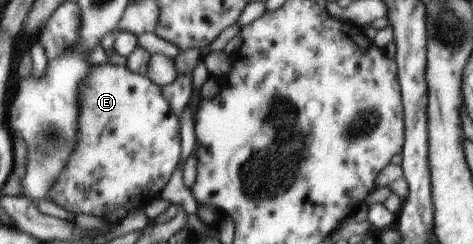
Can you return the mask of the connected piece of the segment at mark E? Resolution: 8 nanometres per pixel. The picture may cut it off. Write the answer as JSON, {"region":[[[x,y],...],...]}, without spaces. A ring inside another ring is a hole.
{"region":[[[94,65],[94,69],[91,69],[90,75],[85,81],[82,81],[82,93],[81,93],[81,119],[79,119],[79,135],[77,149],[75,153],[71,155],[67,167],[63,169],[63,173],[59,175],[59,179],[55,181],[53,189],[51,189],[50,197],[55,201],[59,207],[63,207],[65,211],[69,211],[73,214],[87,214],[92,216],[101,217],[107,212],[112,211],[117,207],[124,207],[127,213],[133,209],[143,210],[148,203],[151,203],[153,199],[163,191],[163,187],[167,185],[173,169],[177,166],[180,158],[180,137],[179,137],[179,121],[177,116],[167,105],[167,99],[163,95],[163,88],[159,87],[157,83],[151,81],[150,77],[143,77],[138,73],[133,73],[126,65]]]}

